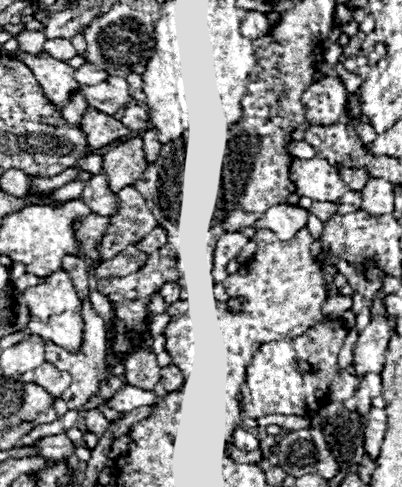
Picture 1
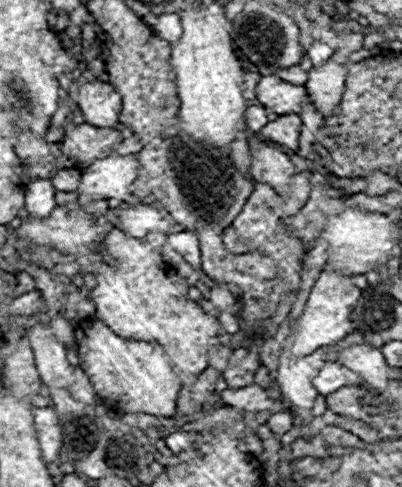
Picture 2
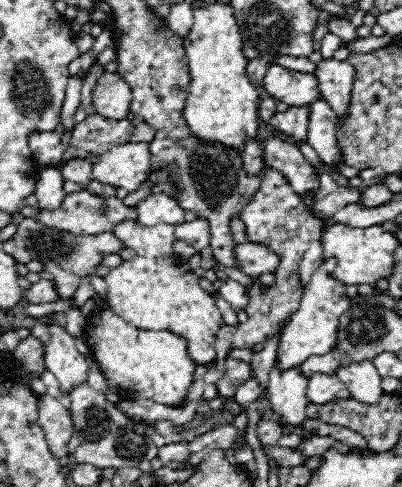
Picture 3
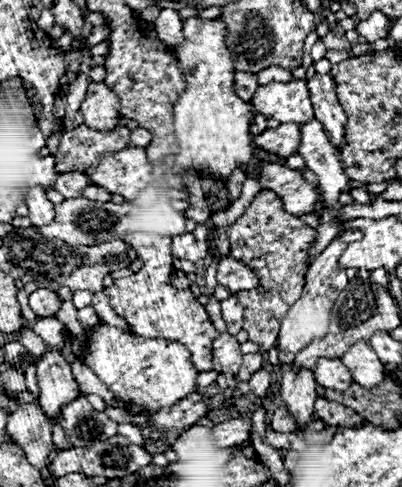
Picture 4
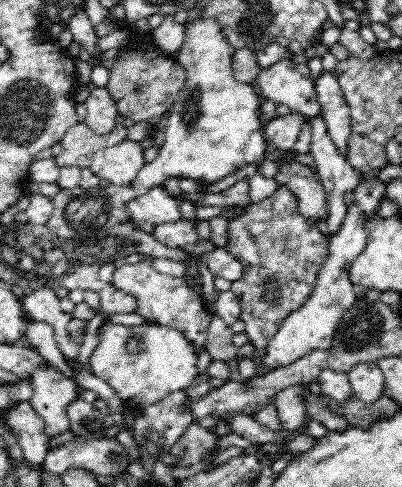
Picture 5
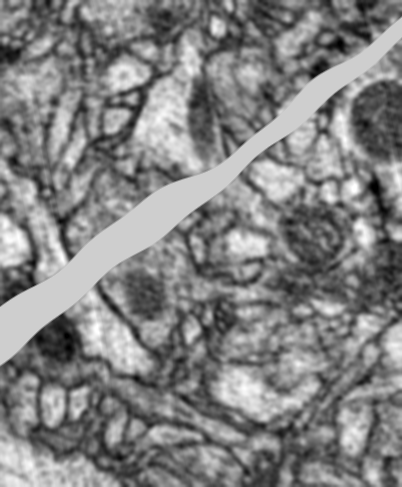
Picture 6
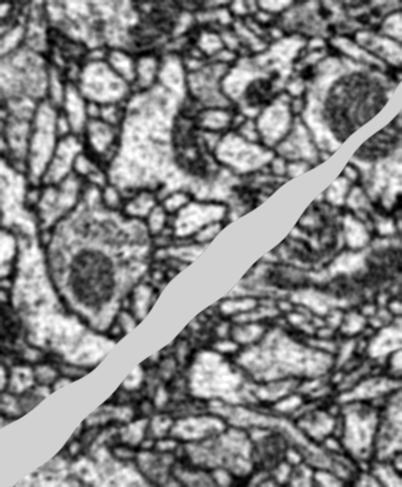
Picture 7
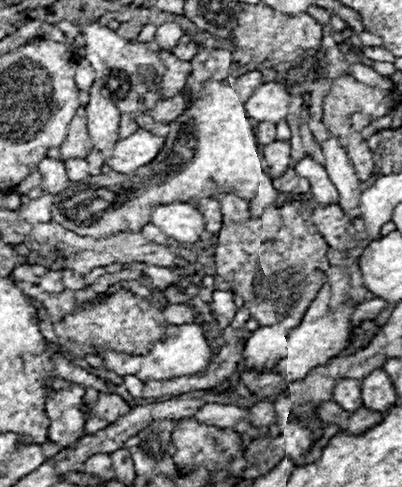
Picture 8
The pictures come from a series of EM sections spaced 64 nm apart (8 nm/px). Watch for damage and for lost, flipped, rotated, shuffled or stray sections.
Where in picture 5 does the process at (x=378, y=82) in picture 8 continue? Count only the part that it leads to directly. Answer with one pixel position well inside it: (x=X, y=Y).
(x=355, y=44)

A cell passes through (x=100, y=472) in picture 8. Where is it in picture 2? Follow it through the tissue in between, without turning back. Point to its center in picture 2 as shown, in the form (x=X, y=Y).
(x=74, y=484)

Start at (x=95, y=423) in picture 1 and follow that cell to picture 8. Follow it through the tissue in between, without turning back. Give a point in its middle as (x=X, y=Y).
(x=261, y=415)

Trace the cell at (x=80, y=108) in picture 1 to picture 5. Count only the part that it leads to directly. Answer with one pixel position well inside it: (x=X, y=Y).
(x=336, y=178)

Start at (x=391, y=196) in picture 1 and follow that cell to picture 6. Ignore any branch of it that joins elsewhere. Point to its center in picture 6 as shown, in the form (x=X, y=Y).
(x=362, y=231)

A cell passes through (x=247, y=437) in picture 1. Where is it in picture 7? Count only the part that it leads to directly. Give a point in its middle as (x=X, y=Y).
(x=233, y=450)

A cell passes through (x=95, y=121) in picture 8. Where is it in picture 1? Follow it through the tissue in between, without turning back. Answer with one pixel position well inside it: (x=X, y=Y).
(x=323, y=104)

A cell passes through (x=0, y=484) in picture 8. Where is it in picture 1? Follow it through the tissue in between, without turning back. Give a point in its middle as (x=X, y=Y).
(x=375, y=433)

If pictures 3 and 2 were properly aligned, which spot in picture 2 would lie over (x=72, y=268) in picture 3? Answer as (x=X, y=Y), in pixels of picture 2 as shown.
(x=62, y=278)

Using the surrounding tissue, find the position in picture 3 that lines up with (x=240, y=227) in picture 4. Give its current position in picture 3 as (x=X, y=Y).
(x=253, y=213)

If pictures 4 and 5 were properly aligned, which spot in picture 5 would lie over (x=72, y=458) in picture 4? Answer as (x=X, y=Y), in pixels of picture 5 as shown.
(x=69, y=453)

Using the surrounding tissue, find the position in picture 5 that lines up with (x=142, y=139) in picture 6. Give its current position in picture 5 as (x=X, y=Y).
(x=251, y=159)

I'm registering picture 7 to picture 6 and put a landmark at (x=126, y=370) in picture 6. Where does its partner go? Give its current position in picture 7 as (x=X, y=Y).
(x=82, y=359)

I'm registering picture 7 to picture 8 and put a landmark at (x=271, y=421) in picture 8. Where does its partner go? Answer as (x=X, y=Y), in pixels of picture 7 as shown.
(x=153, y=435)

